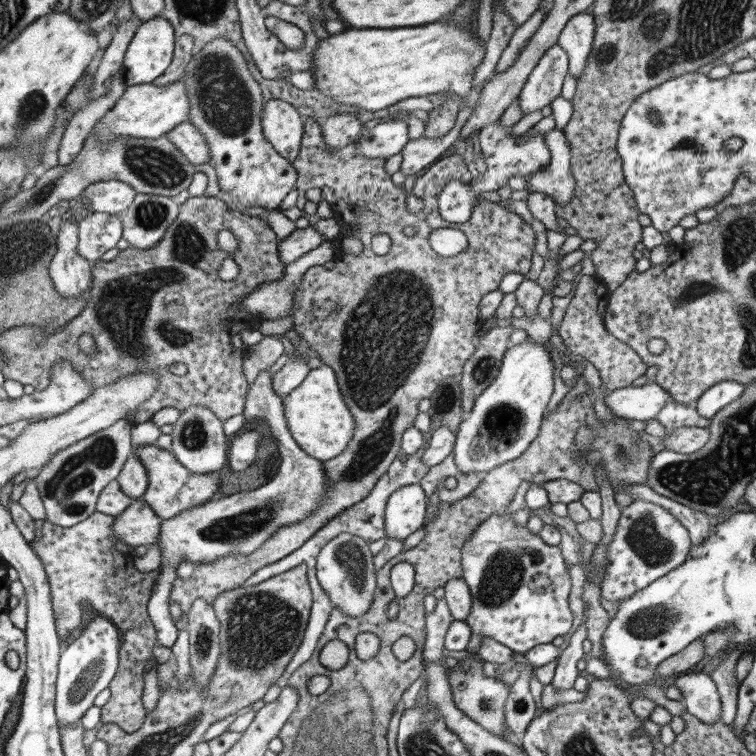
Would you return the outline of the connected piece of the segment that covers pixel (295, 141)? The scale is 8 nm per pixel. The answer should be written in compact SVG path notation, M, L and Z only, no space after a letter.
M278 99L264 101L262 128L274 150L291 163L294 162L302 144L301 114L288 102Z

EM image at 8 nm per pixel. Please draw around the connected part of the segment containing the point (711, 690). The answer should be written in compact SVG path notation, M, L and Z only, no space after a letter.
M702 673L679 674L676 685L682 692L682 704L703 724L714 725L722 721L722 700L711 676Z

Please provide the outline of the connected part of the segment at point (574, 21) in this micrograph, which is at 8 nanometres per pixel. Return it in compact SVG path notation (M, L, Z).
M587 12L574 14L564 30L560 32L558 44L566 51L569 60L569 73L580 78L586 68L586 60L591 55L594 44L594 16Z

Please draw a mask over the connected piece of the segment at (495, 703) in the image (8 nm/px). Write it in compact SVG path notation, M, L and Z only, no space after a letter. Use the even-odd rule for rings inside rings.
M472 653L472 656L459 662L454 668L446 669L453 693L453 702L474 723L480 724L485 730L504 738L504 730L506 729L504 723L504 706L508 699L509 688L504 682L496 678L487 678L483 674L482 662L473 658L476 658L475 653ZM462 665L470 666L470 670L468 672L460 672L459 667Z

